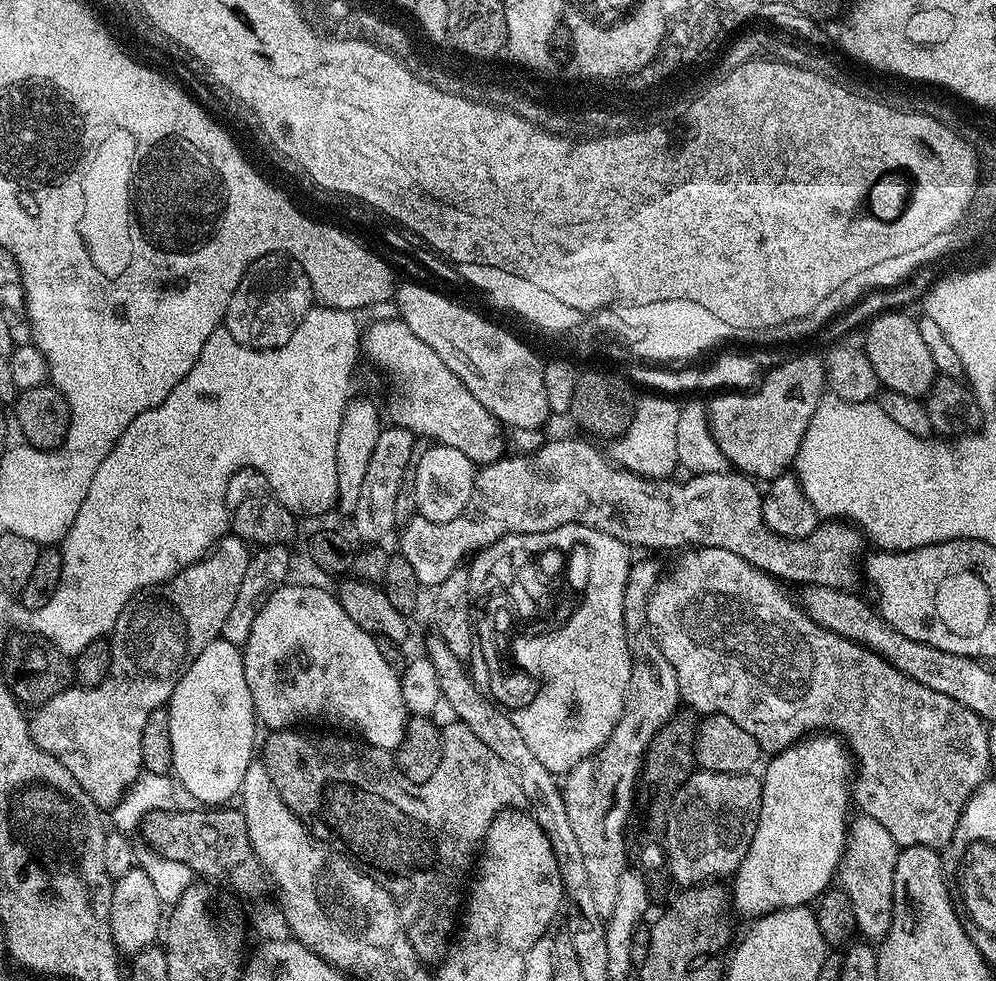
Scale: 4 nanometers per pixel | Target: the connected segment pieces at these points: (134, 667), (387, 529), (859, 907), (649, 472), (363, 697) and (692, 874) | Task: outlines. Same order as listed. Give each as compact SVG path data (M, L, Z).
M225 534L216 541L215 548L208 555L201 558L182 569L178 574L174 574L169 580L162 584L156 584L153 588L144 588L136 593L123 610L118 614L116 624L110 633L110 643L112 645L112 661L110 662L110 670L108 677L101 684L93 688L73 687L62 694L54 694L54 698L50 698L44 705L41 705L40 712L42 718L46 722L56 722L60 727L64 728L64 745L58 749L58 755L62 766L66 766L66 770L70 770L70 774L74 774L74 778L78 778L78 782L82 786L82 790L86 790L86 794L101 809L111 809L113 805L119 803L123 799L125 792L136 781L138 775L142 771L142 726L146 726L146 718L150 718L150 714L154 714L154 710L164 708L168 700L172 697L172 691L176 689L176 683L180 681L180 676L194 662L194 658L198 658L198 654L209 642L220 636L222 626L226 622L226 618L230 615L230 610L234 606L234 598L238 598L238 586L242 586L242 574L246 574L246 566L250 548L244 540L235 534Z
M388 426L383 429L375 443L374 452L370 457L370 464L366 469L362 490L359 491L358 504L351 512L350 521L356 531L355 539L368 546L376 546L391 534L392 528L397 527L394 516L394 505L397 499L397 489L401 485L402 473L411 458L411 452L417 446L417 437L409 428Z
M863 814L851 817L848 825L848 845L844 847L844 857L840 859L838 869L839 887L848 895L852 907L852 922L857 933L861 932L863 939L868 942L879 942L890 930L892 925L892 911L894 910L894 866L898 862L900 848L890 838L886 826L882 822L874 822L874 818Z
M644 394L636 401L636 416L630 426L611 441L610 456L615 463L629 472L649 478L668 478L678 468L678 445L675 434L678 431L680 404L663 394Z
M293 582L285 583L283 586L276 589L275 592L269 596L268 601L262 606L262 610L258 610L258 618L254 618L254 626L250 630L250 638L242 646L244 654L244 669L246 670L246 686L250 686L250 698L254 702L254 710L256 711L256 719L261 725L265 724L265 729L268 730L288 730L293 726L291 724L300 724L296 726L304 726L307 720L325 720L328 724L337 724L337 729L343 730L348 734L355 734L359 739L363 740L365 744L372 744L374 747L383 750L395 750L399 748L400 744L404 741L404 731L408 728L408 717L410 713L406 710L406 706L402 702L402 686L400 685L400 673L390 668L389 663L386 662L385 658L382 658L382 653L378 650L376 645L376 637L371 632L362 630L362 626L358 626L358 622L354 622L354 618L350 618L350 614L346 614L346 610L342 610L339 600L336 599L335 595L331 591L323 592L320 588L315 588L312 584L292 584Z
M693 771L688 781L674 794L668 811L668 825L664 829L666 872L680 883L680 886L695 886L719 881L720 876L731 877L740 868L742 858L750 850L754 830L760 817L761 781L755 775L739 772L722 774L721 772Z

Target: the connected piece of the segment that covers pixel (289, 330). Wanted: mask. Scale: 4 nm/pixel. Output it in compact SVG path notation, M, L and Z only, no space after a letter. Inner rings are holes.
M283 254L263 256L248 265L247 272L238 282L238 286L226 306L223 327L227 328L229 334L240 344L251 348L277 348L290 342L290 334L294 334L294 330L298 330L302 318L313 307L312 283L302 270L300 263L293 260L291 256Z

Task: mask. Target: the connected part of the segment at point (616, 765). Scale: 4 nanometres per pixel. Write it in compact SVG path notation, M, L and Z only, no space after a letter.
M637 559L632 565L626 578L626 594L622 597L622 622L632 655L624 709L606 743L590 758L578 762L578 766L570 769L562 780L570 830L574 830L578 846L582 849L586 882L590 882L590 894L600 918L607 918L614 910L614 902L618 898L618 878L622 878L630 864L624 833L628 818L634 811L636 781L640 778L644 755L654 734L658 734L658 730L662 730L662 726L677 715L682 704L674 666L666 662L666 654L662 654L658 642L652 637L646 618L648 599L661 575L662 567L656 560Z

